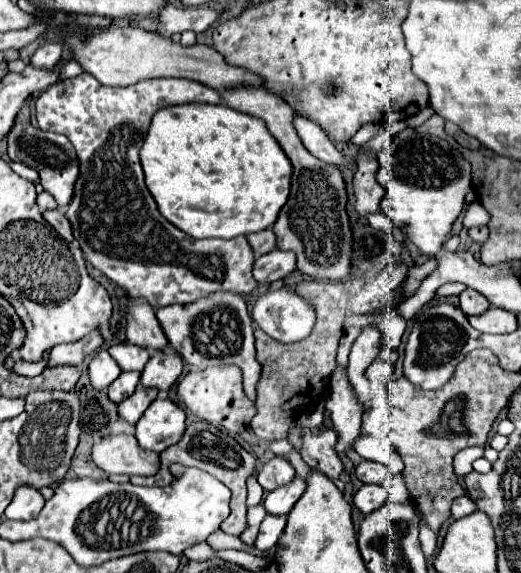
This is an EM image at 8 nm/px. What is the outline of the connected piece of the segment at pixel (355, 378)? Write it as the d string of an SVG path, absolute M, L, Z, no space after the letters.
M366 326L362 334L356 338L352 352L350 352L350 364L348 364L348 378L360 396L362 406L372 400L370 384L364 378L364 370L378 358L382 350L382 332L376 326Z

